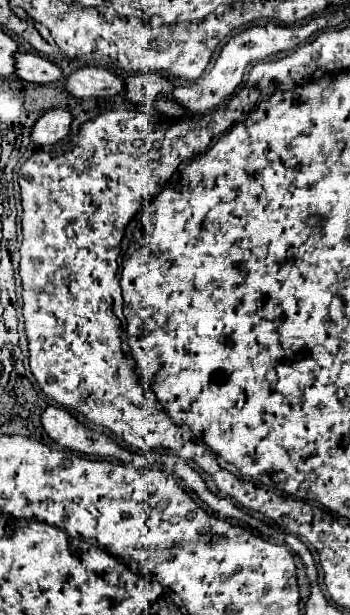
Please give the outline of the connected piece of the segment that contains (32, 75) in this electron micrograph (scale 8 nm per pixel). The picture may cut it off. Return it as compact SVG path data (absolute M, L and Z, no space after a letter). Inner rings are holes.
M17 54L17 76L33 84L57 82L63 76L63 70L37 54Z

